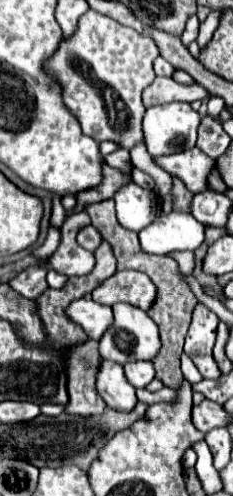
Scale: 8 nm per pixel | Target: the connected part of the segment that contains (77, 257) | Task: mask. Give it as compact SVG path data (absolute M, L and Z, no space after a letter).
M86 211L66 217L66 221L62 223L62 243L50 257L50 267L54 271L68 277L76 277L88 275L94 269L96 265L94 253L76 245L76 234L86 225L90 225L90 217L86 215Z

